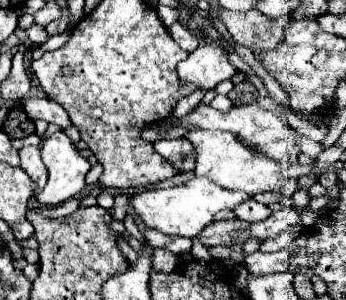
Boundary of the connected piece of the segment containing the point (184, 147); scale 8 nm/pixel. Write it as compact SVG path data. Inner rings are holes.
M178 137L178 139L160 139L158 143L154 143L154 149L164 159L168 159L180 173L192 171L194 165L196 165L196 149L184 137Z

